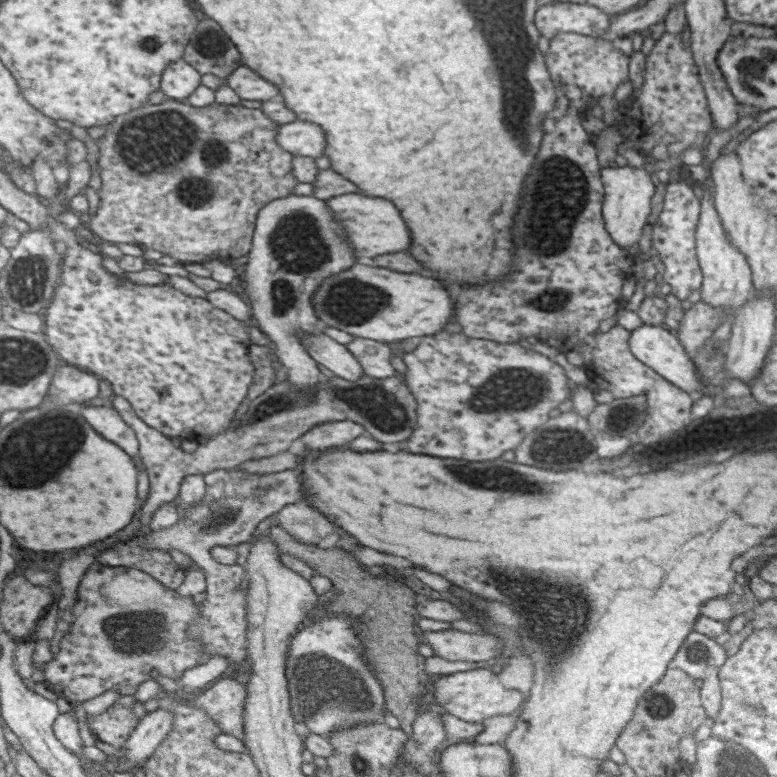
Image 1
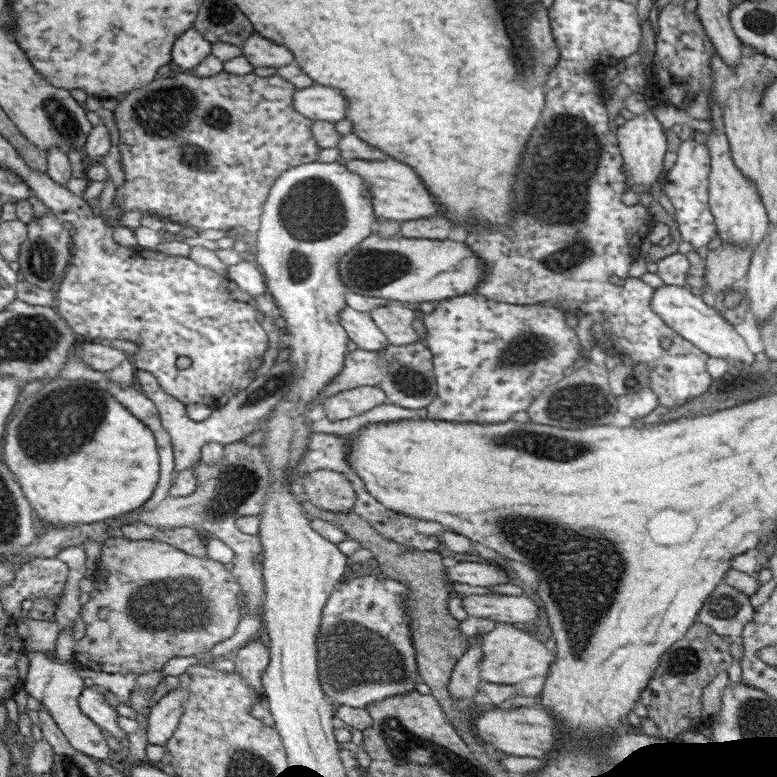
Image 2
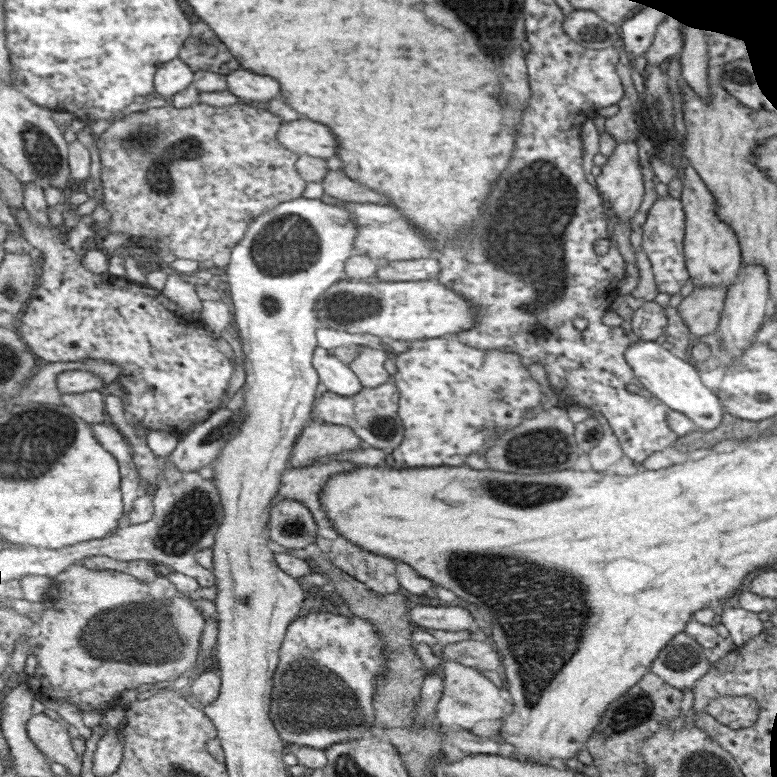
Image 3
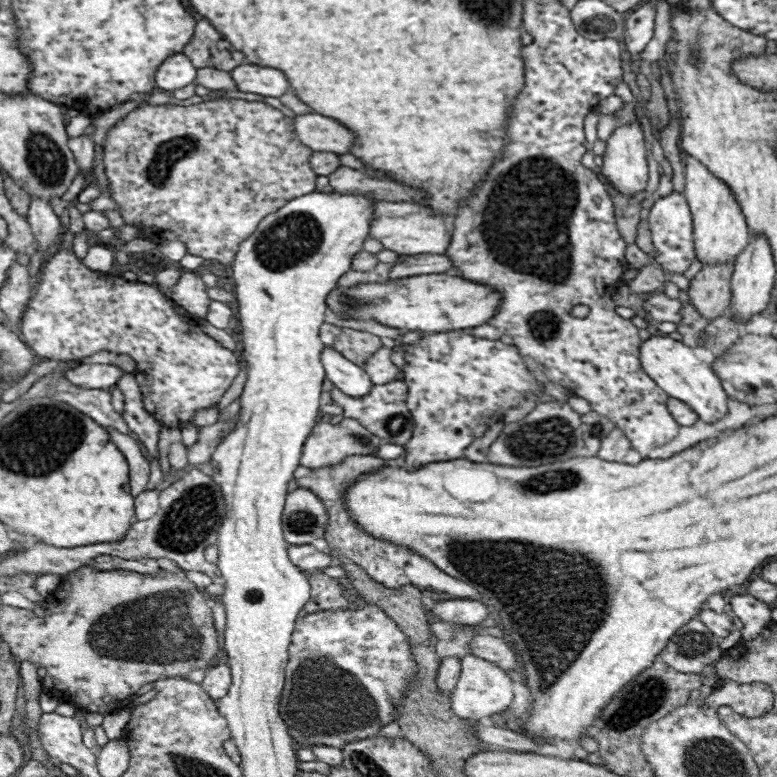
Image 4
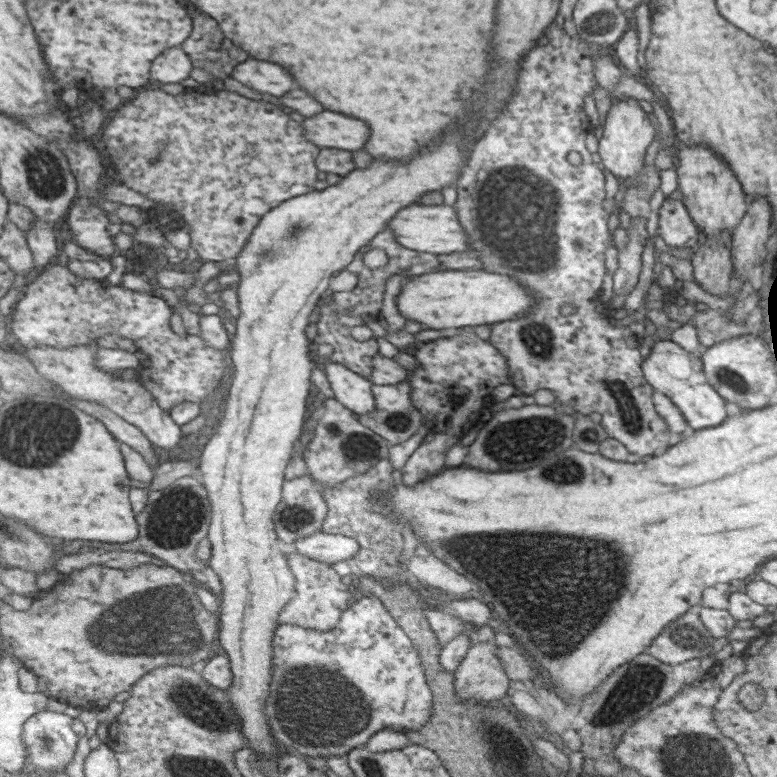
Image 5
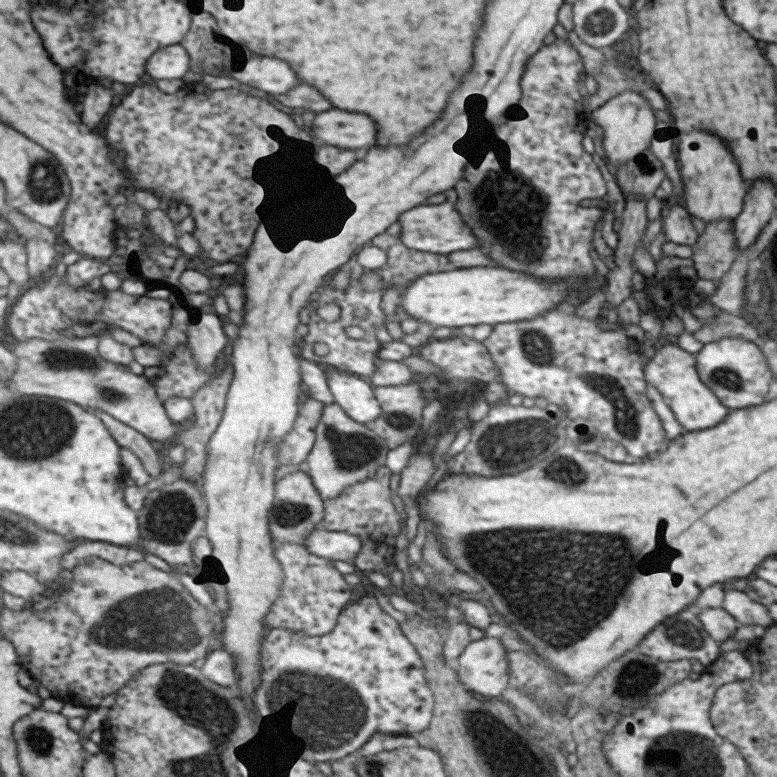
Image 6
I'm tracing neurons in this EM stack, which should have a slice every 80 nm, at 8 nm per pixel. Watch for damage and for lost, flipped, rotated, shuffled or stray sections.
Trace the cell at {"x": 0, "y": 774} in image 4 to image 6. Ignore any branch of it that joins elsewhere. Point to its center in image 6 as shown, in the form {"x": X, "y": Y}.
{"x": 9, "y": 701}

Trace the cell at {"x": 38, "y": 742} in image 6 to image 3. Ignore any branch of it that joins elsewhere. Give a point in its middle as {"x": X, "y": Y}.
{"x": 49, "y": 735}

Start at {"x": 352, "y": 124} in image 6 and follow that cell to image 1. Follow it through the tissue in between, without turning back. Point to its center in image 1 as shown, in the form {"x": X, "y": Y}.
{"x": 303, "y": 140}

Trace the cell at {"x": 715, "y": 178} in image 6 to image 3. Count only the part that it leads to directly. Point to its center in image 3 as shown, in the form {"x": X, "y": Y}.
{"x": 712, "y": 257}

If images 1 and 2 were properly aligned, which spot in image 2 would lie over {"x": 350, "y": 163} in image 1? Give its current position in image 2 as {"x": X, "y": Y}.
{"x": 365, "y": 129}

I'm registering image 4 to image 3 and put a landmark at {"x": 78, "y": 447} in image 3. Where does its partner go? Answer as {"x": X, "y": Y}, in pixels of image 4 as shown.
{"x": 88, "y": 446}

